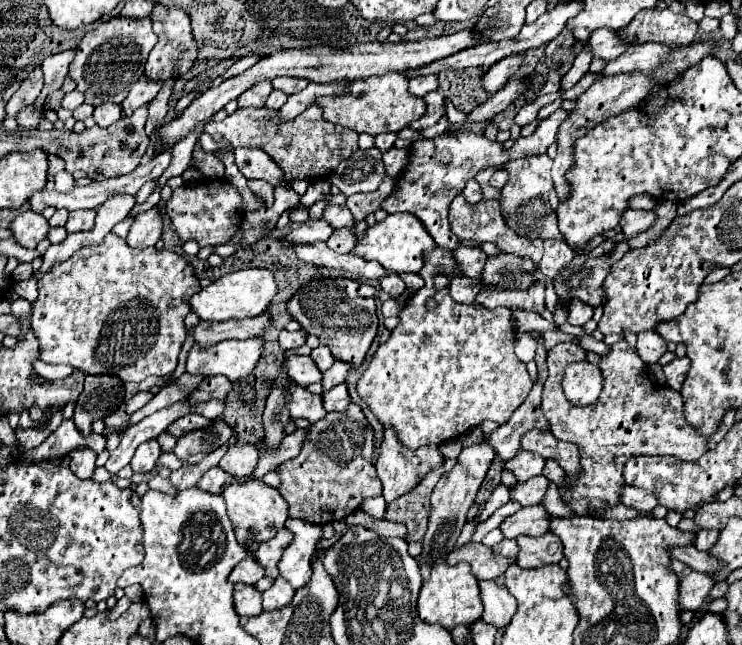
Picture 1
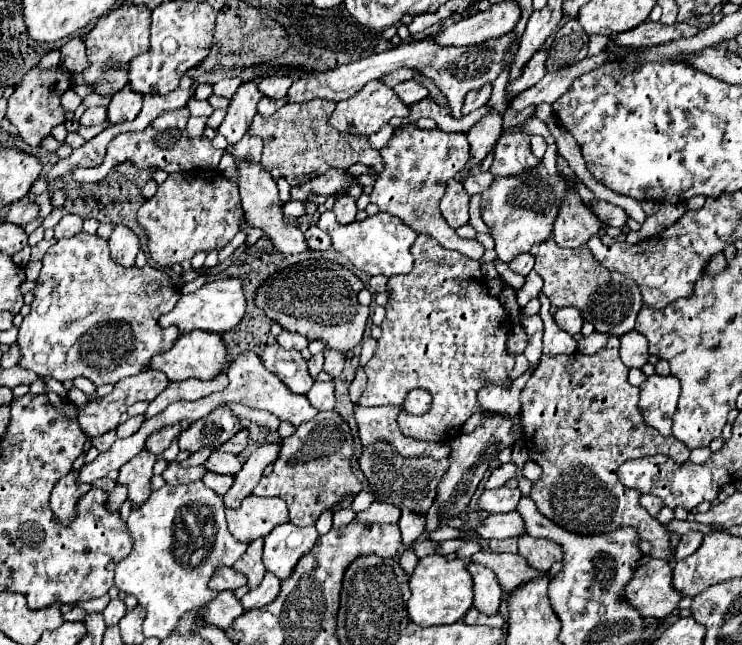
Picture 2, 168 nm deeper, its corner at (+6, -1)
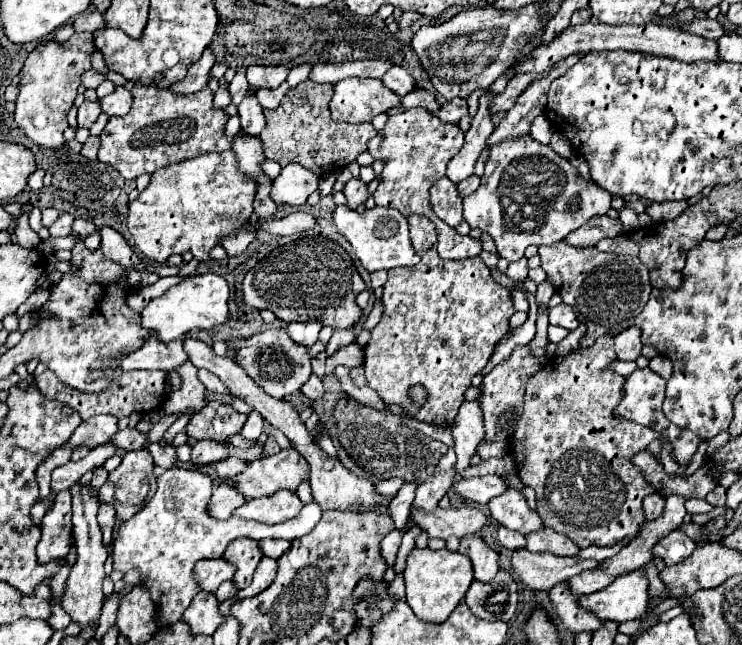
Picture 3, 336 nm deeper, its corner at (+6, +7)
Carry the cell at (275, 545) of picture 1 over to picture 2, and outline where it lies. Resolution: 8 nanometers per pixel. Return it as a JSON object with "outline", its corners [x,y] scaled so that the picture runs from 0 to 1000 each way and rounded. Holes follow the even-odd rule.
{"outline":[[[345,836],[334,845],[329,864],[323,864],[323,870],[318,870],[315,882],[329,888],[334,895],[334,913],[345,913],[358,888],[356,873],[353,873],[353,836]]]}

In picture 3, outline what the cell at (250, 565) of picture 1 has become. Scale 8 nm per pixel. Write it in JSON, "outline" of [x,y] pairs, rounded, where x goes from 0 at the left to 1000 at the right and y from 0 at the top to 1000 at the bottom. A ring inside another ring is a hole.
{"outline":[[[272,867],[264,873],[264,898],[270,901],[272,916],[291,916],[299,901],[313,898],[318,876],[302,867]]]}

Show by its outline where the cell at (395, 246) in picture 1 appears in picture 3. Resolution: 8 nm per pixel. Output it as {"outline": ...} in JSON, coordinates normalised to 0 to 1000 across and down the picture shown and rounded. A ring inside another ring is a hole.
{"outline":[[[458,318],[450,324],[450,346],[456,358],[472,374],[477,383],[480,398],[485,402],[488,414],[501,420],[512,417],[528,417],[528,414],[555,414],[566,405],[566,395],[561,395],[555,377],[553,377],[553,358],[550,358],[550,343],[544,333],[534,324],[520,324],[520,321],[501,321],[493,324],[491,330],[474,327],[466,318]]]}

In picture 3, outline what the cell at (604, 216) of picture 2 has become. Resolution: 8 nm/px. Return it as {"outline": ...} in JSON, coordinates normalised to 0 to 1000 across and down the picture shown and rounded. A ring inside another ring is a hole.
{"outline":[[[706,212],[660,228],[647,290],[625,305],[625,340],[633,352],[647,352],[663,364],[674,398],[698,405],[712,380],[757,374],[795,336],[817,333],[825,324],[822,315],[825,302],[790,281],[765,247],[749,240],[739,225]],[[658,262],[663,262],[660,271]]]}

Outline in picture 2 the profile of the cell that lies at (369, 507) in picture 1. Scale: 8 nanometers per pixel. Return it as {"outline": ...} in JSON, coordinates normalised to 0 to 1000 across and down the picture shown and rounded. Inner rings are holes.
{"outline":[[[487,761],[482,767],[478,769],[473,788],[480,794],[492,792],[505,775],[505,769],[503,764],[496,761]]]}

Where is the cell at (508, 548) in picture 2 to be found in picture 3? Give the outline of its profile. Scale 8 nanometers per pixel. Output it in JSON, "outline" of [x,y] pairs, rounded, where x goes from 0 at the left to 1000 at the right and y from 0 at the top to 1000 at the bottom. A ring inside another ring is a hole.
{"outline":[[[671,817],[671,842],[682,851],[704,851],[706,848],[706,829],[698,826],[698,823],[690,823],[690,820],[682,820],[682,817]]]}

